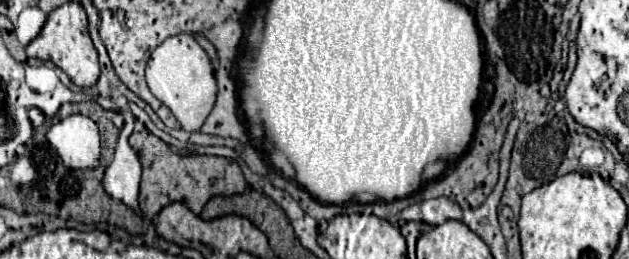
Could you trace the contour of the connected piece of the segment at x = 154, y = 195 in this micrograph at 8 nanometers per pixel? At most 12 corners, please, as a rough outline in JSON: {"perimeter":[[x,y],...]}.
{"perimeter":[[148,130],[132,132],[142,162],[140,208],[170,202],[194,214],[218,194],[242,194],[234,160],[176,154]]}

